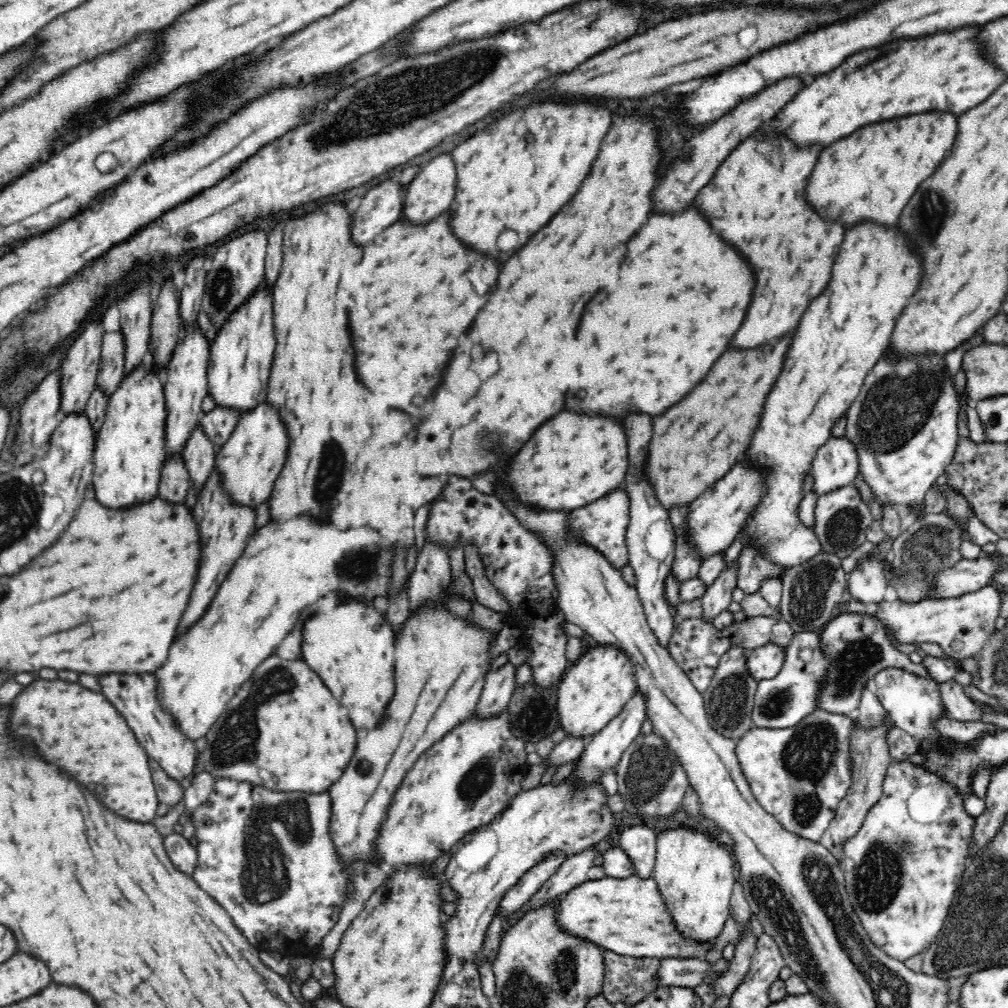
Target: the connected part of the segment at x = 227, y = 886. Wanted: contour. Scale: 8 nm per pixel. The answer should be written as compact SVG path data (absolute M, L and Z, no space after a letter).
M216 780L209 799L194 810L191 820L198 838L197 865L190 876L219 905L257 950L292 957L322 942L343 909L351 878L340 863L330 836L332 798L322 792L274 792L250 782Z

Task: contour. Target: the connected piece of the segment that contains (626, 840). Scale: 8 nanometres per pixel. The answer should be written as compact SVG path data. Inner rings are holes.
M646 825L625 828L619 837L619 848L628 855L633 875L638 878L653 876L657 854L657 835Z

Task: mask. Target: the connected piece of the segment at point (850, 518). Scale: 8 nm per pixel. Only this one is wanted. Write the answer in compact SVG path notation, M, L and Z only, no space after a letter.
M854 483L819 496L814 516L814 524L811 529L819 538L822 552L835 554L841 559L850 556L852 550L856 550L860 544L866 541L866 530L873 520L869 506L862 501L860 492Z

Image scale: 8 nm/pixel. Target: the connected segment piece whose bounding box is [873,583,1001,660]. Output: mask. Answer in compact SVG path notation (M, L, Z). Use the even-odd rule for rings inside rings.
M990 584L976 592L962 594L958 598L924 599L920 602L908 602L896 599L893 602L877 603L875 616L881 630L889 628L893 638L902 644L920 644L934 642L951 658L961 660L979 653L984 643L994 632L994 622L1001 620L1001 591L998 585Z

